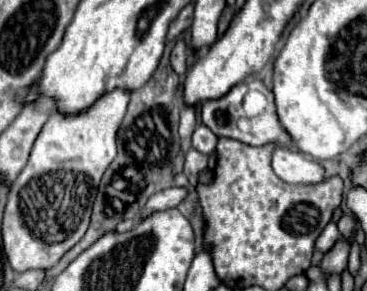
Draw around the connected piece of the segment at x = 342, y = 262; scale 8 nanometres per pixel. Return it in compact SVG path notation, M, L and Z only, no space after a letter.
M341 237L327 253L325 253L325 259L321 263L321 269L329 275L329 273L341 273L345 267L347 267L347 257L349 257L349 249L351 249L351 239L345 239Z

